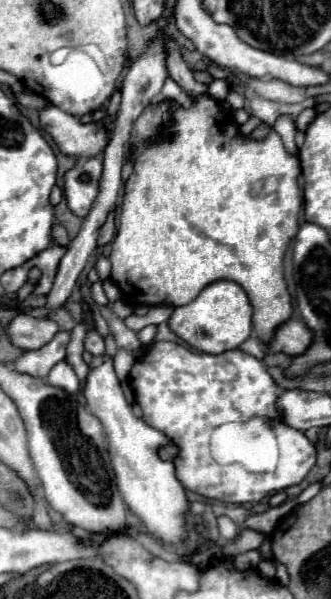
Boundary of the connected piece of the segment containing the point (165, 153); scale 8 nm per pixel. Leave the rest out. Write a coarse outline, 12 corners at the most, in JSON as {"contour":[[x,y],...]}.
{"contour":[[203,95],[125,183],[109,261],[129,305],[239,283],[291,319],[303,195],[271,131]]}

